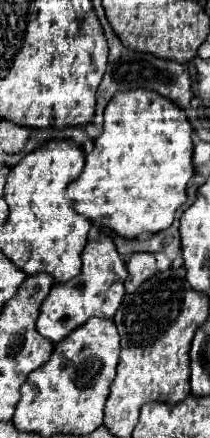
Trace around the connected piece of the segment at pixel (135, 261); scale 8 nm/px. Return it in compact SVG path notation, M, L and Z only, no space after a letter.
M134 252L128 258L128 278L124 282L126 292L134 292L144 280L148 280L156 272L156 258L152 252Z

